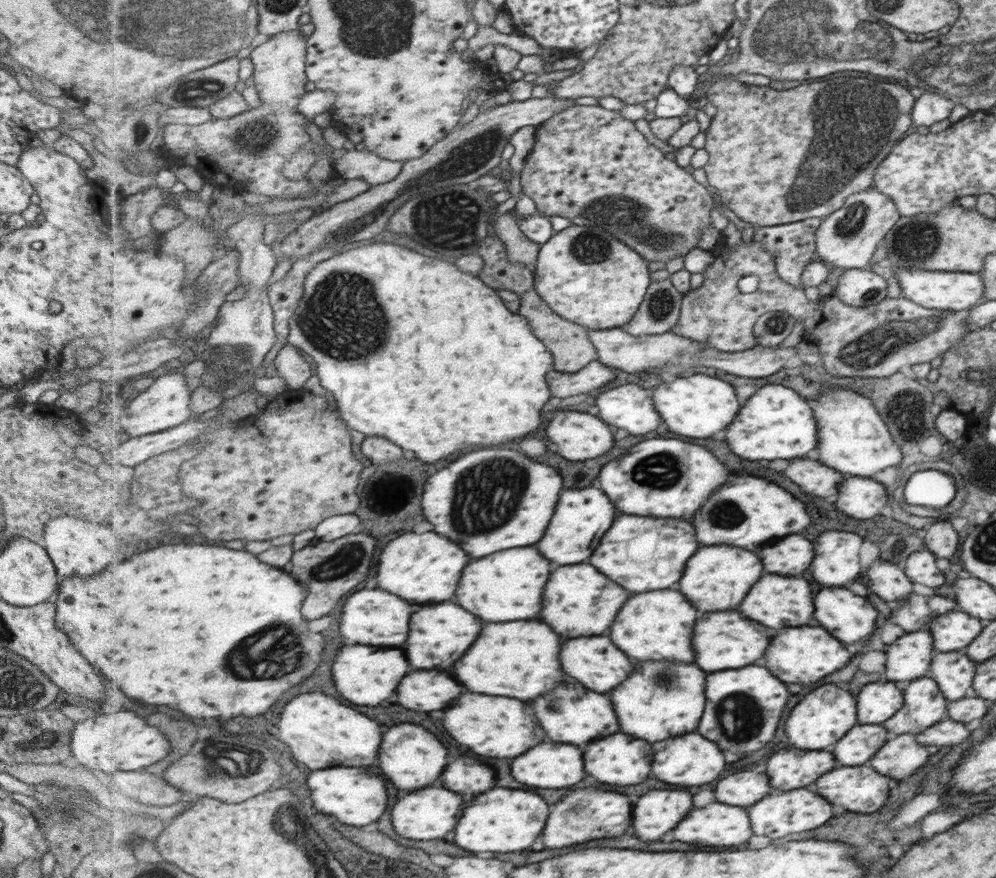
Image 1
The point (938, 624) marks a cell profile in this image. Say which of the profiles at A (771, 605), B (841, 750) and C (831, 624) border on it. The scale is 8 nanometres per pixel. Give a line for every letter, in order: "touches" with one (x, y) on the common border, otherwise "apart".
A: apart
B: apart
C: apart

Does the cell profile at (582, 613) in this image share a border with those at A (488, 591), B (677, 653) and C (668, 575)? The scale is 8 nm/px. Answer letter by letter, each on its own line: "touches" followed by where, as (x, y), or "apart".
A: touches (544, 592)
B: touches (619, 613)
C: touches (610, 578)

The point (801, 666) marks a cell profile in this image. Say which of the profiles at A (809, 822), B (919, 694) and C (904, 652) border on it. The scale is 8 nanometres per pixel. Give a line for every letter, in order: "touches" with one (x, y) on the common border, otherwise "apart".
A: apart
B: apart
C: apart

